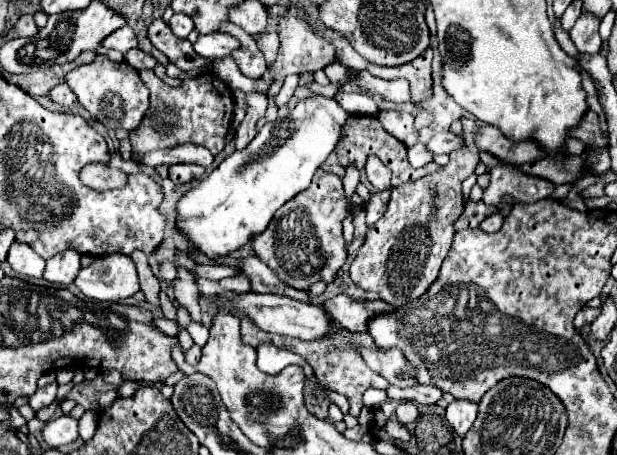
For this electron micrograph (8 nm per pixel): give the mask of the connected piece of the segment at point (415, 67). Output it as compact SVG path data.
M428 48L424 54L420 54L414 62L408 62L404 66L376 66L368 64L368 72L378 78L406 78L410 82L412 100L420 102L424 98L432 98L432 56L434 50Z

